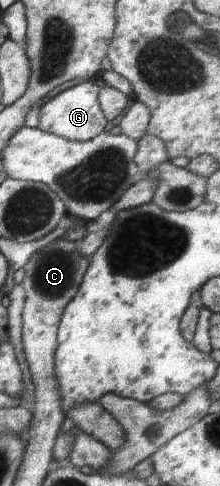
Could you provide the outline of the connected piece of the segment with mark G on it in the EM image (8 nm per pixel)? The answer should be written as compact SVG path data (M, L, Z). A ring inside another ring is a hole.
M81 81L75 82L55 98L51 98L40 106L38 129L43 132L56 134L65 140L87 142L93 140L98 134L101 134L107 126L108 120L101 110L97 95L99 86L93 82Z

